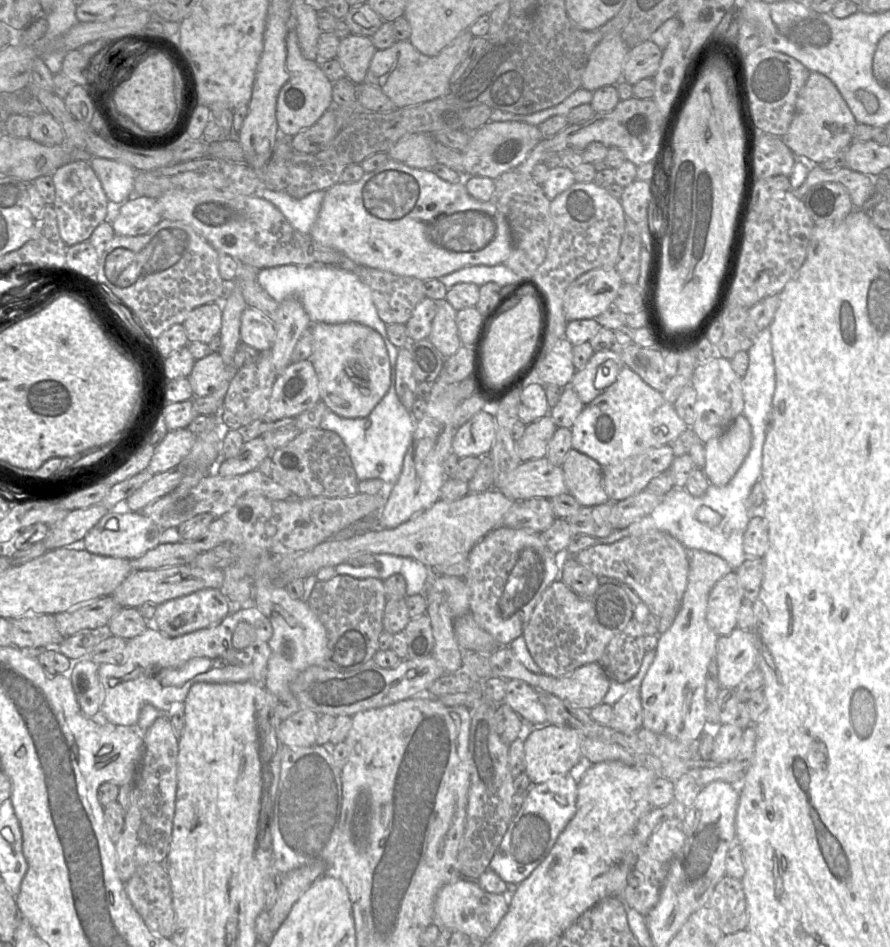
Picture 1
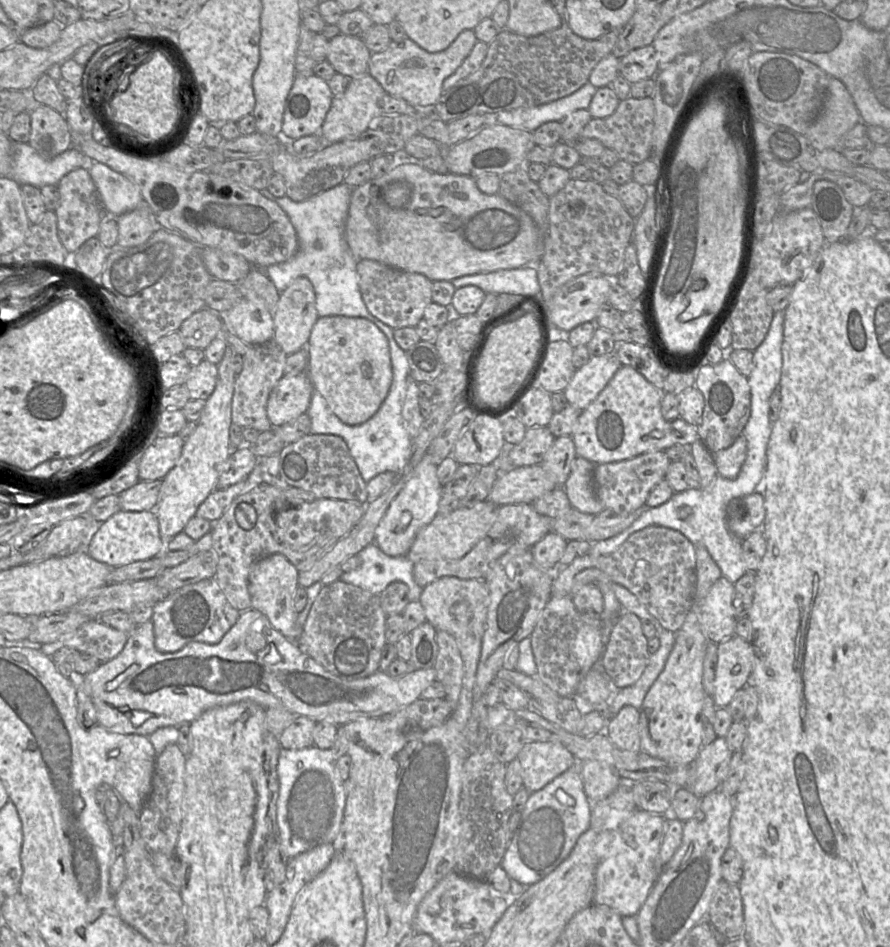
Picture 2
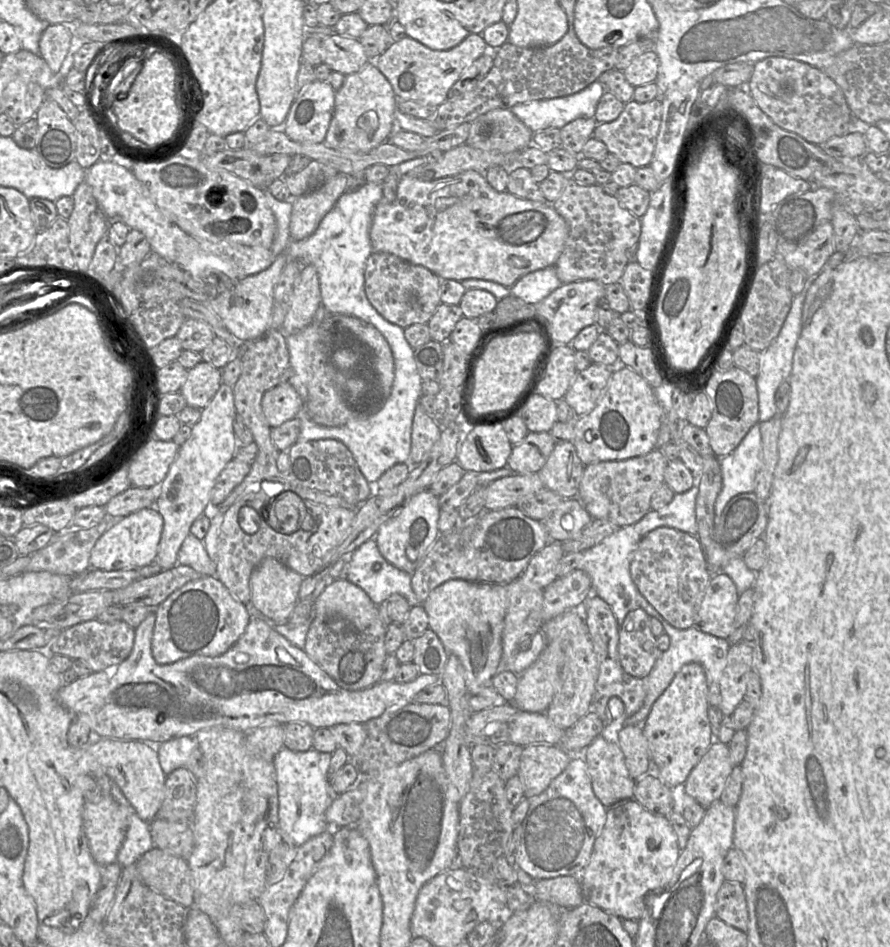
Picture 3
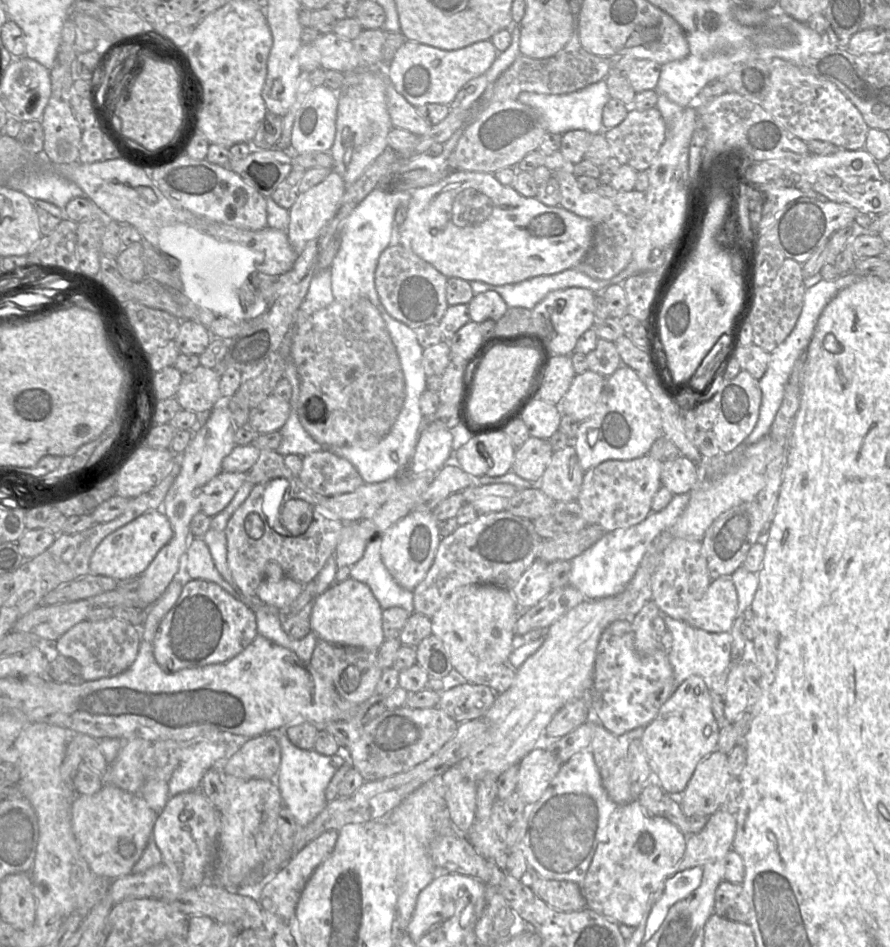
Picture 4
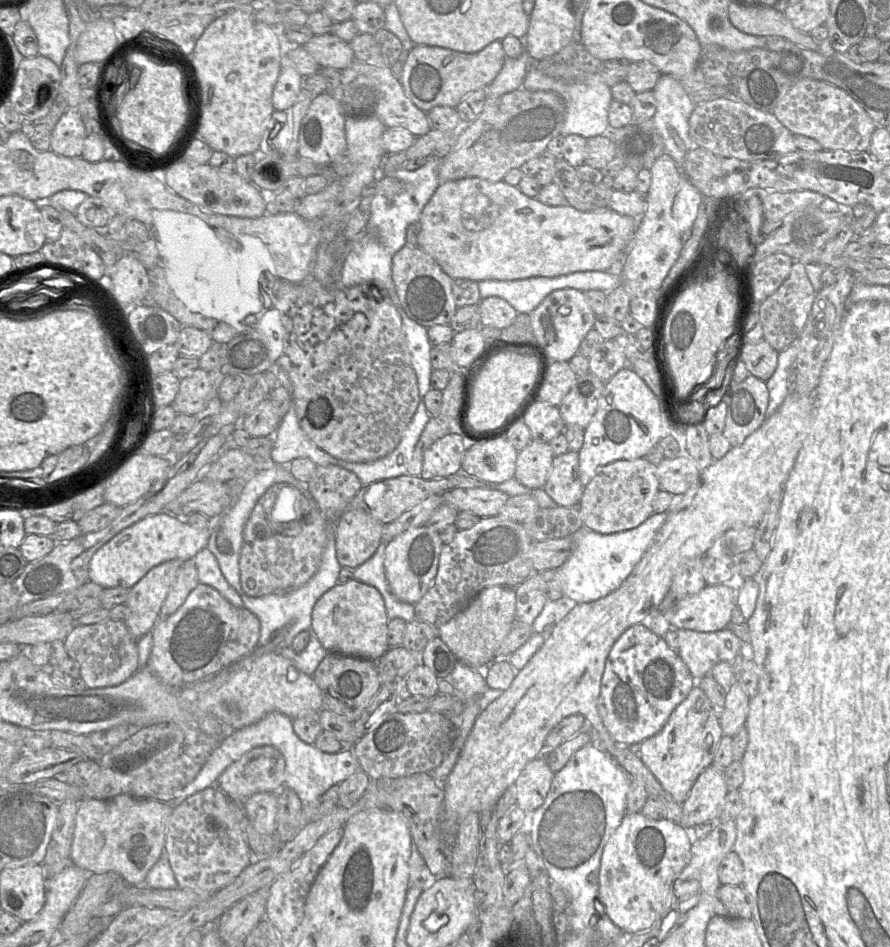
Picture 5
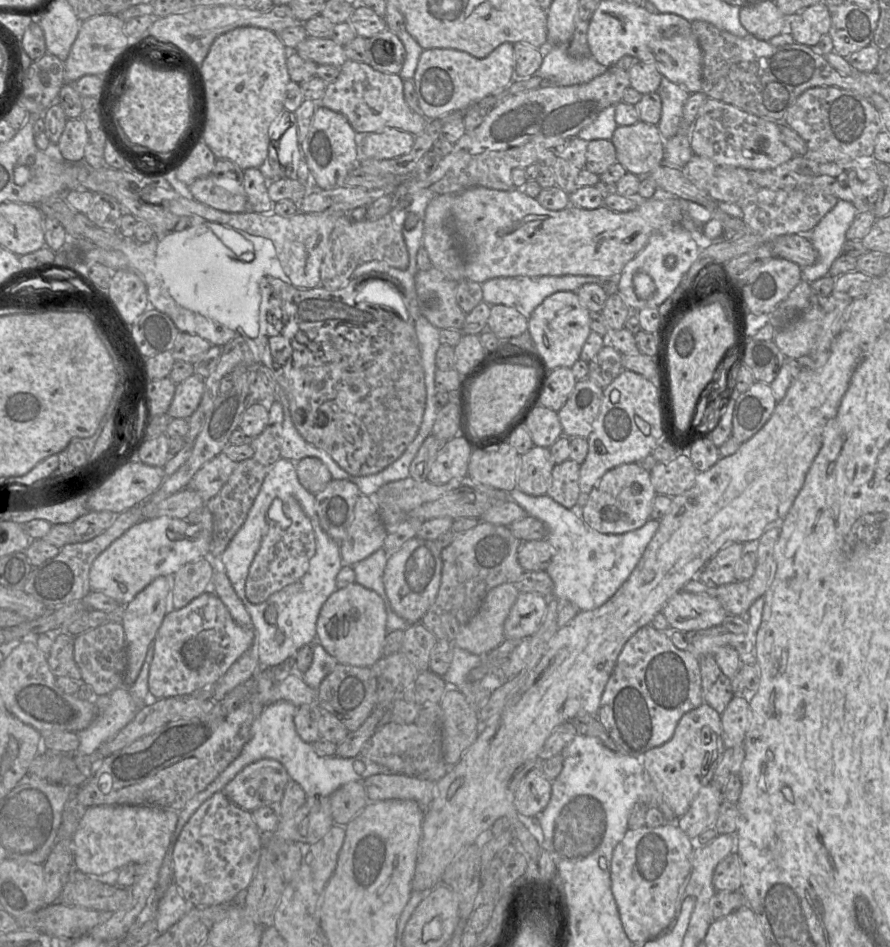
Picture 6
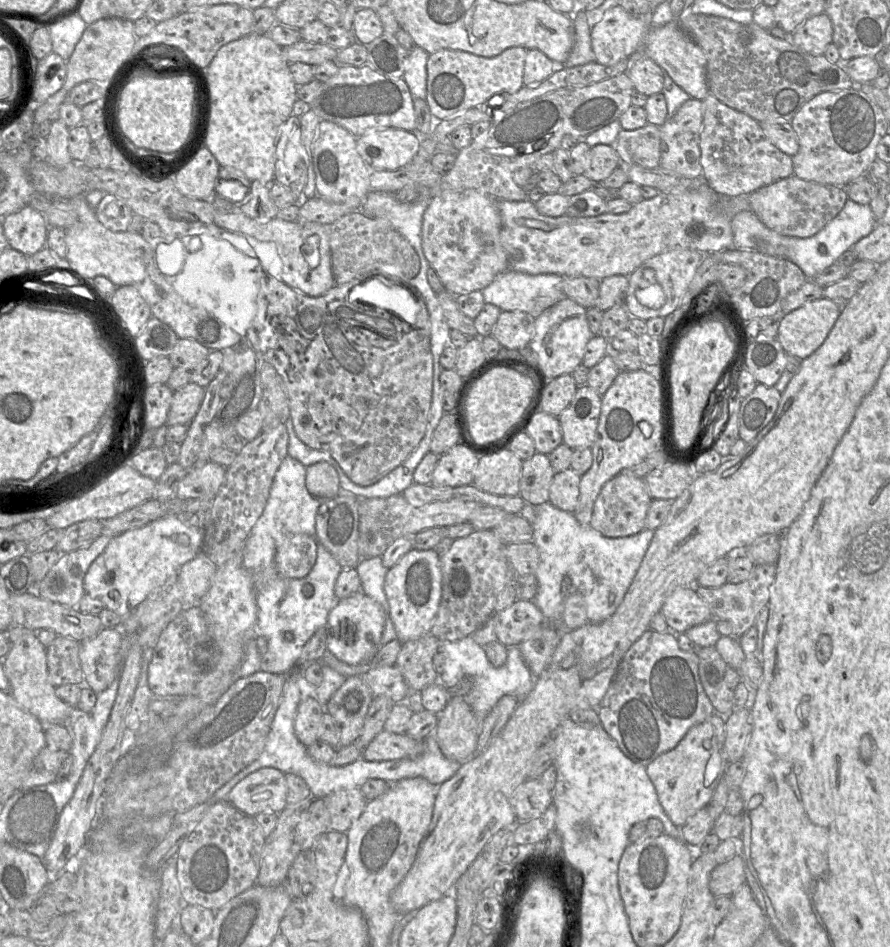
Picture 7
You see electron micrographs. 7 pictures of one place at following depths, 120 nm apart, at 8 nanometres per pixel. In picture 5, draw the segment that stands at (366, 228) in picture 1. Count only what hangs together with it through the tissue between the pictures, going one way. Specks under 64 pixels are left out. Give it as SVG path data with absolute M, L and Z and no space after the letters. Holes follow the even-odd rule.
M464 178L440 183L421 212L418 243L452 279L479 282L557 277L579 271L608 271L626 254L638 220L621 215L607 206L589 212L579 211L568 204L547 206L504 181Z

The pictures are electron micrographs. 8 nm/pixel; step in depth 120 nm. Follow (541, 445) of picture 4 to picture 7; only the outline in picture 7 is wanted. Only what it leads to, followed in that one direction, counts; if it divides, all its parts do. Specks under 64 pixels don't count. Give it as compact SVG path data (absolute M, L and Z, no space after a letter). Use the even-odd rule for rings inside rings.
M536 452L523 461L519 495L532 506L549 502L549 489L554 475L549 456Z

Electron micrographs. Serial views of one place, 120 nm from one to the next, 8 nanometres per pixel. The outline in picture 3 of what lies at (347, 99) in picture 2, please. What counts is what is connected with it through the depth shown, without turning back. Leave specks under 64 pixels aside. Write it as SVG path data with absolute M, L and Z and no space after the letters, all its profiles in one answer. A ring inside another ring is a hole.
M373 61L361 70L346 75L342 87L336 91L335 109L324 143L336 149L366 153L389 140L396 130L396 94L388 79Z

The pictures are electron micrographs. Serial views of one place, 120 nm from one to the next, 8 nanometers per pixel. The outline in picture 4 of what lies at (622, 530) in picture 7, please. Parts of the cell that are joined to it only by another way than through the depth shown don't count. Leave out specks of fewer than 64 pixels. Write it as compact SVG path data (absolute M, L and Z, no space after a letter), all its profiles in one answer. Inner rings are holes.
M649 455L632 460L607 460L585 471L577 501L582 508L587 524L599 525L604 531L628 528L643 521L652 511L654 495L662 486L662 462Z

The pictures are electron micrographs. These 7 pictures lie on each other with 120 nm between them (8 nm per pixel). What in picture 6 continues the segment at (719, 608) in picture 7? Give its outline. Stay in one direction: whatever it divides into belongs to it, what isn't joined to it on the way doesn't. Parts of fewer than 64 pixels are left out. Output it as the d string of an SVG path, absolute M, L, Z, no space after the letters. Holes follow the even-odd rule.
M779 525L768 527L758 541L753 545L756 556L756 569L752 577L745 581L734 581L722 586L707 586L697 578L690 580L682 591L689 593L706 594L717 598L728 614L746 616L750 606L765 594L774 575L774 547L779 535Z

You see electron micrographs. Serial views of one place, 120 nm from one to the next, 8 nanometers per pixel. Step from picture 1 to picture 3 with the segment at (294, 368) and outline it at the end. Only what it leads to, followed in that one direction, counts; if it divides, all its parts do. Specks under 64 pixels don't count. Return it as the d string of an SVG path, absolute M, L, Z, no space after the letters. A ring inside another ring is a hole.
M279 383L262 398L262 410L271 428L295 418L303 405L303 400L290 383Z

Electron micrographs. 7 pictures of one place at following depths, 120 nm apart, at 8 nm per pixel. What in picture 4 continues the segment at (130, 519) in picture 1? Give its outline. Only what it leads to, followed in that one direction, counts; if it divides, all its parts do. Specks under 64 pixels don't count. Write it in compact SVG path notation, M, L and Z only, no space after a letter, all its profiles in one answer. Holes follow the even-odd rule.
M162 509L149 510L106 536L90 558L90 573L118 581L140 576L172 538L171 524Z

